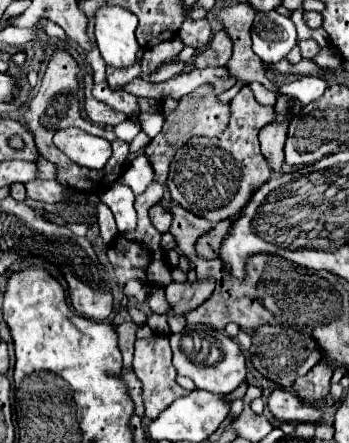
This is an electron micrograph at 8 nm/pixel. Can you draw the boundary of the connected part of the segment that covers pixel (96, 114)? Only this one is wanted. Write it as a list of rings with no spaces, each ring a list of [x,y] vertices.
[[[86,74],[84,76],[84,92],[86,92],[86,104],[84,104],[84,108],[86,108],[88,118],[94,124],[106,124],[106,126],[114,126],[114,124],[124,122],[126,116],[120,114],[120,112],[116,112],[116,110],[112,110],[104,102],[96,100],[92,96],[92,88],[94,88],[94,78],[92,78],[92,74]]]

